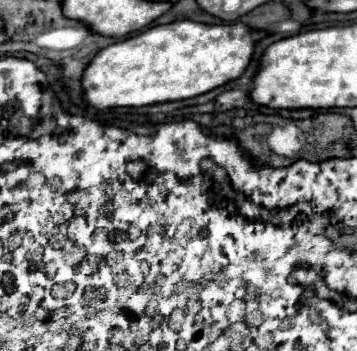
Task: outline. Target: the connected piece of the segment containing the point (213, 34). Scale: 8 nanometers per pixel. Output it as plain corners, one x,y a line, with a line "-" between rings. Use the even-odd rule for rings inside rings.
178,20
152,26
128,40
100,50
94,56
82,76
84,98
98,110
194,98
238,80
252,60
254,46
254,32
242,22
204,24

